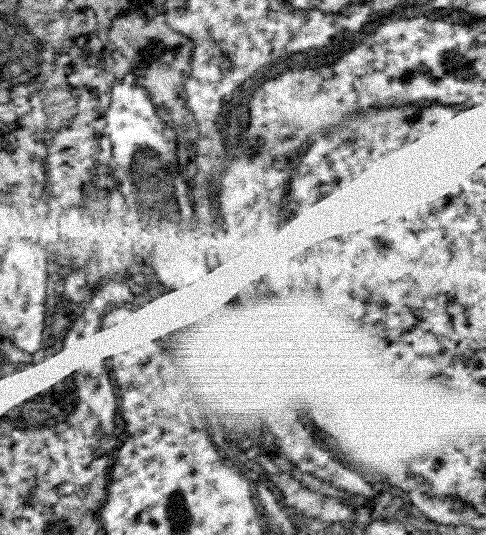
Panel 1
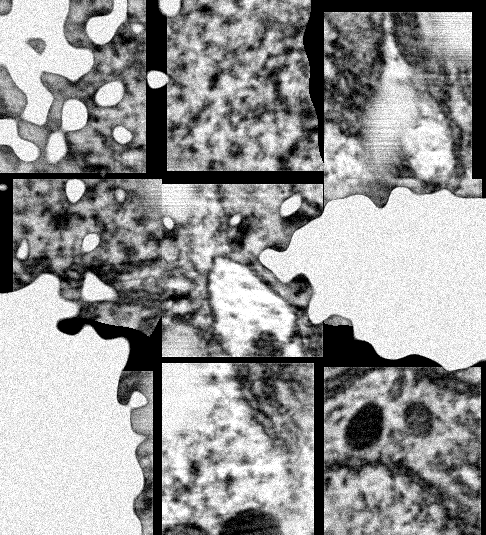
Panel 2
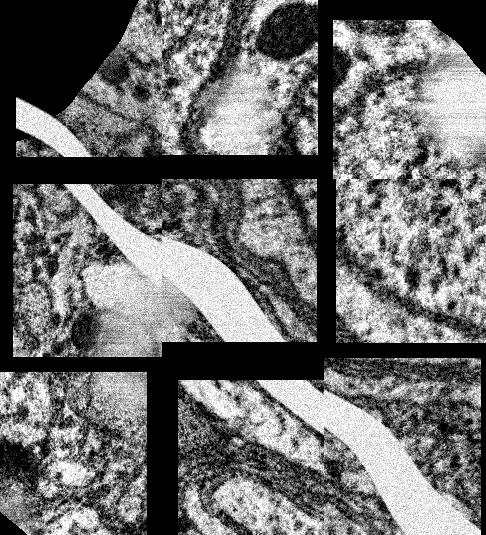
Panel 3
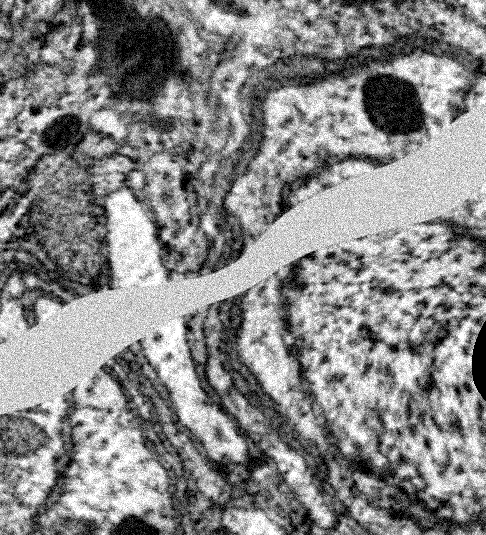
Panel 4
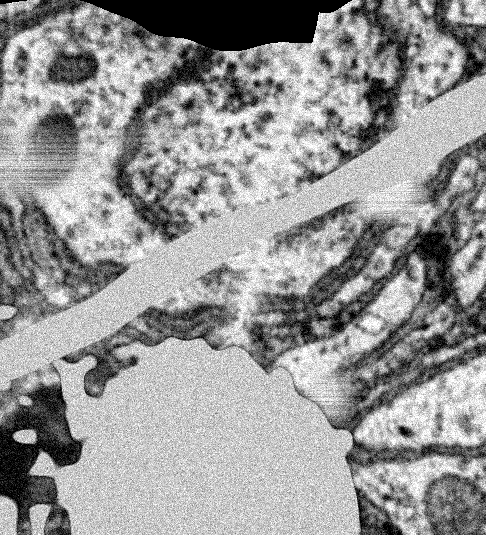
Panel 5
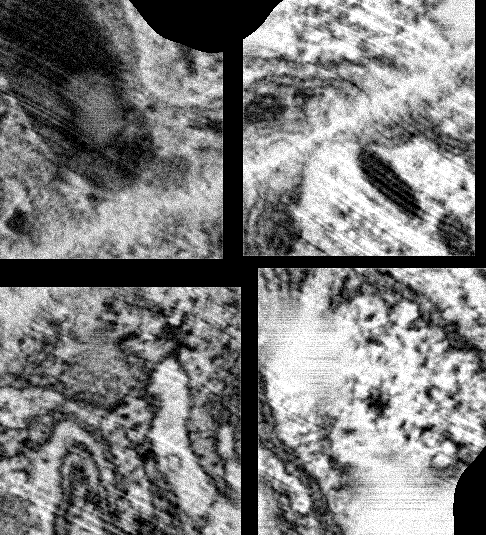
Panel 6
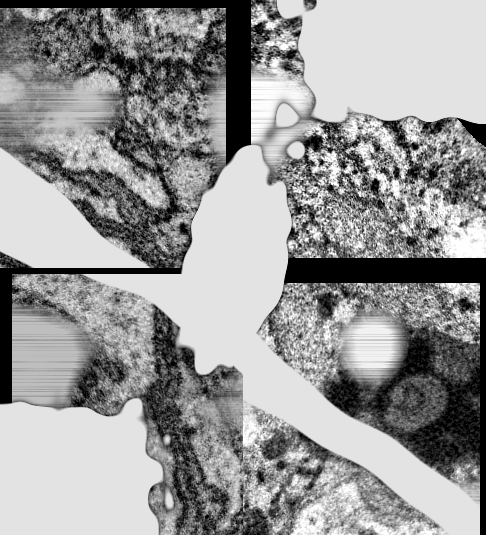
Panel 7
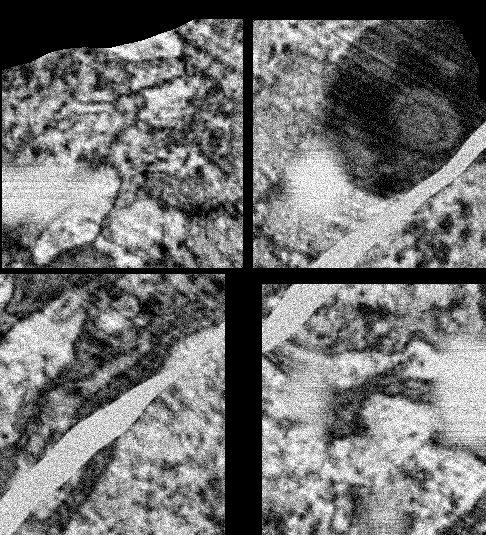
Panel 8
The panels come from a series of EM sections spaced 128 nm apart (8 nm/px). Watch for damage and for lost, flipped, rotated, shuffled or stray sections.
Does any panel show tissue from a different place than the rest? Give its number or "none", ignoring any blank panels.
none

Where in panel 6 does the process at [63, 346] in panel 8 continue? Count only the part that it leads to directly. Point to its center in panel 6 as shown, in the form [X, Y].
[221, 522]

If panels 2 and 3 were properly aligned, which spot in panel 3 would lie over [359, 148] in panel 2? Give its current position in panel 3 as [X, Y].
[233, 472]

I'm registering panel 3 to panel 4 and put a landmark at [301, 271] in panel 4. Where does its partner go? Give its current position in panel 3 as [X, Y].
[351, 216]

